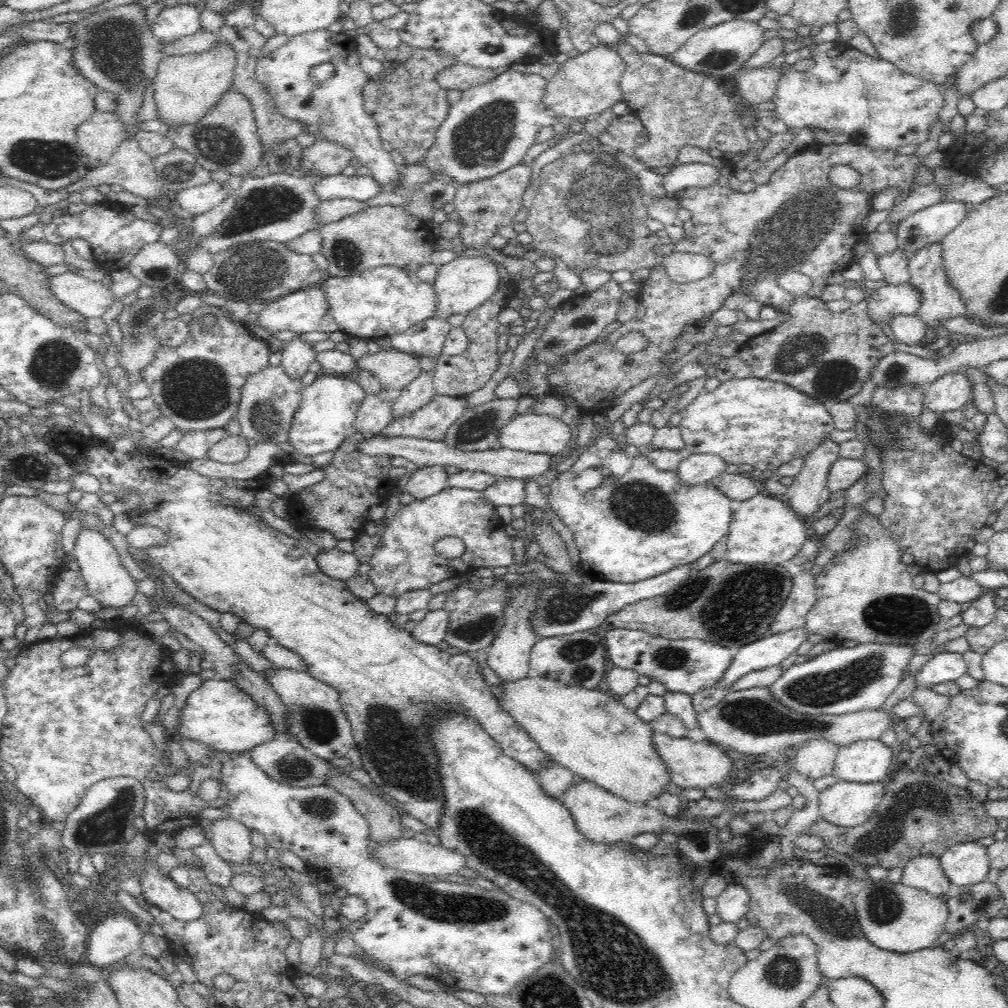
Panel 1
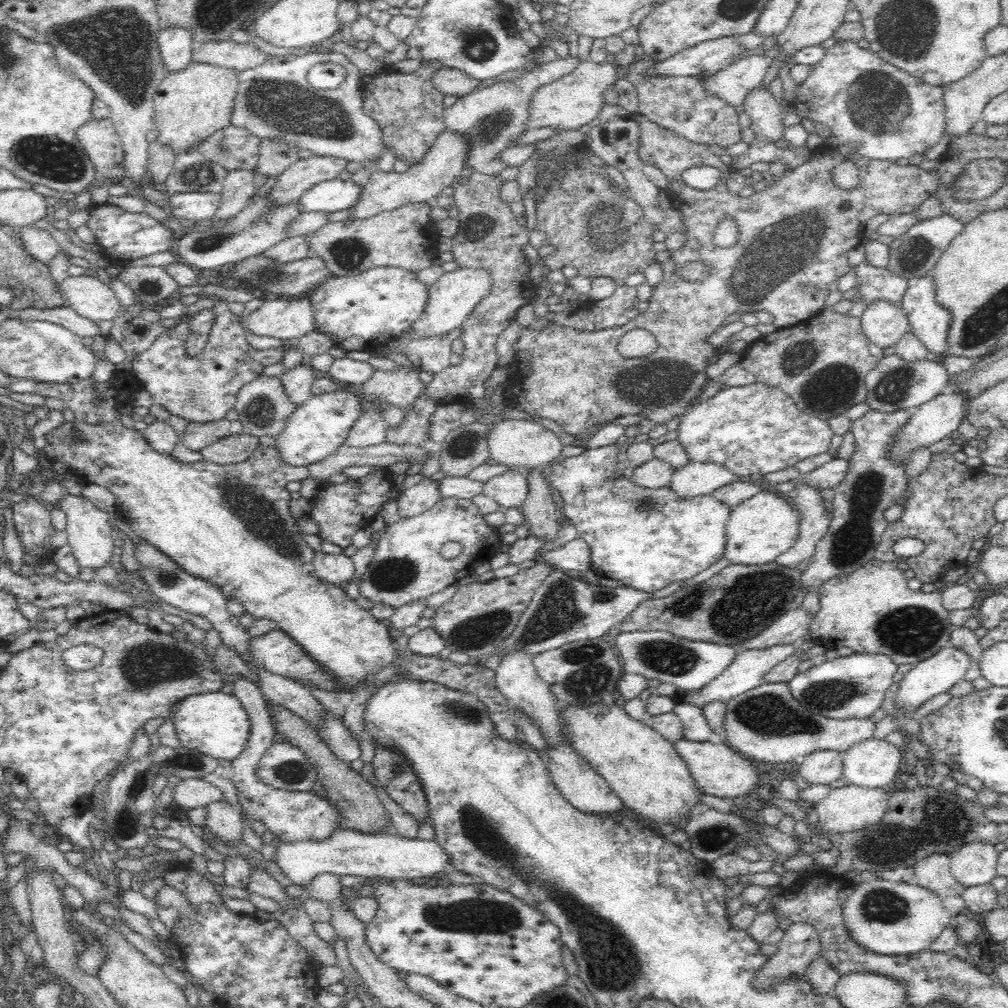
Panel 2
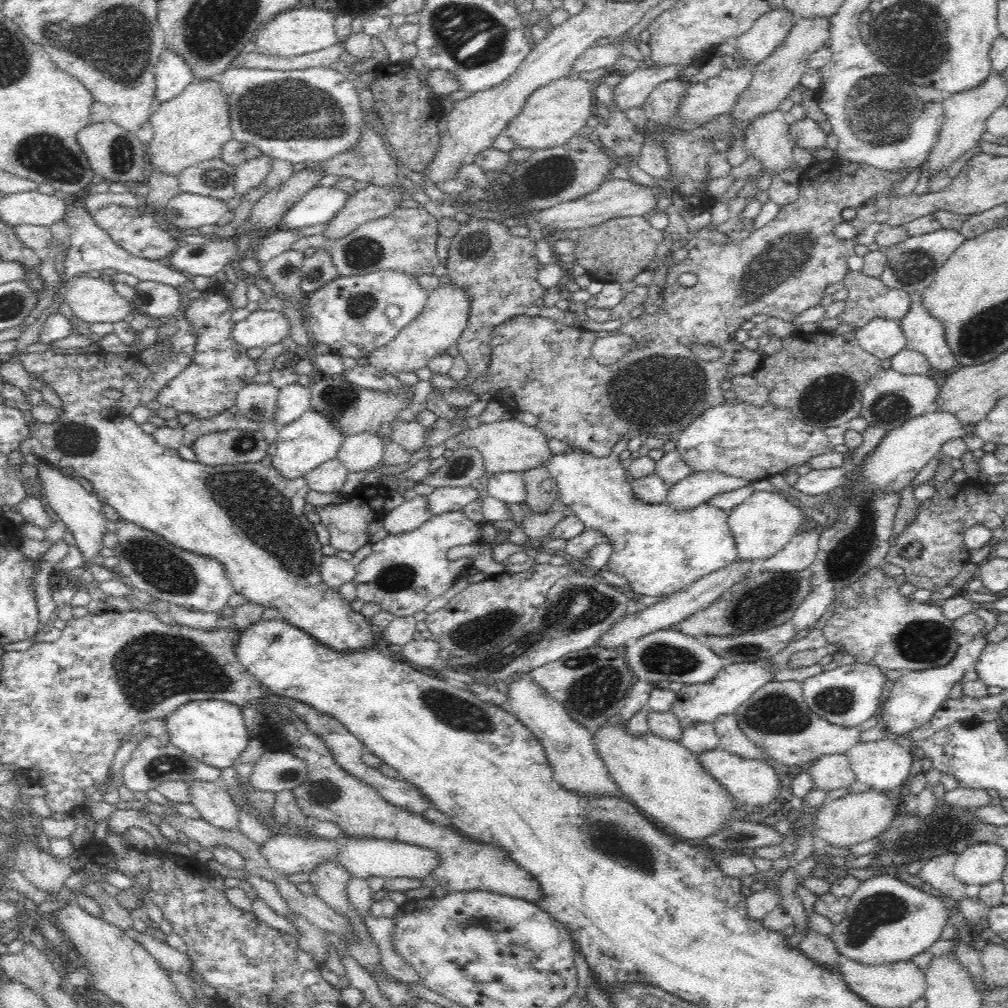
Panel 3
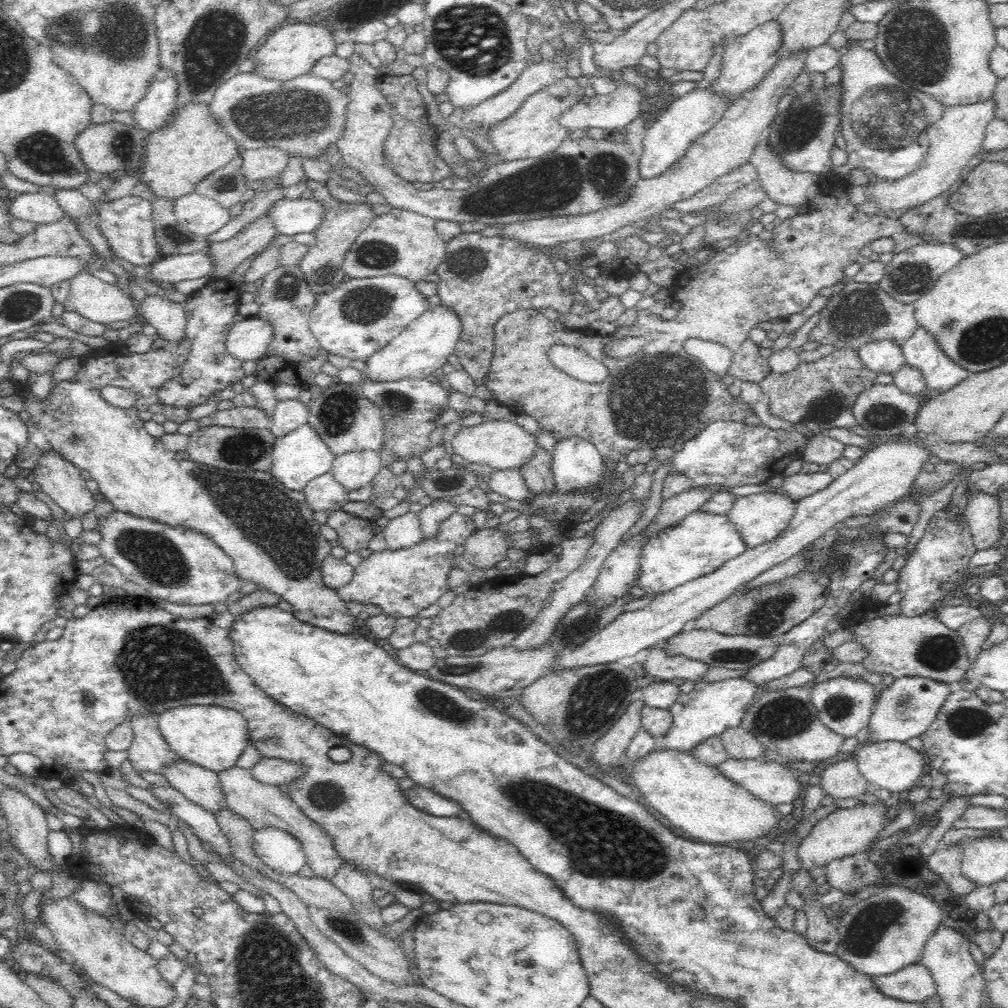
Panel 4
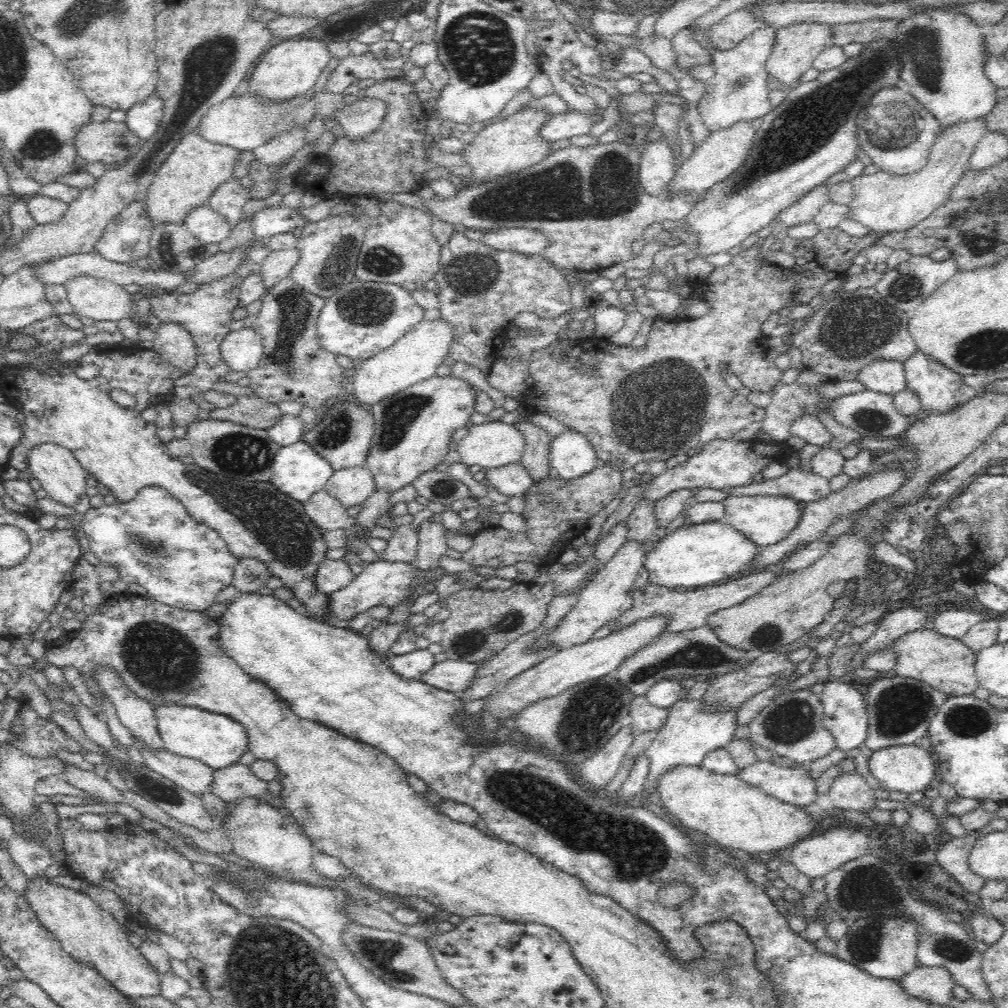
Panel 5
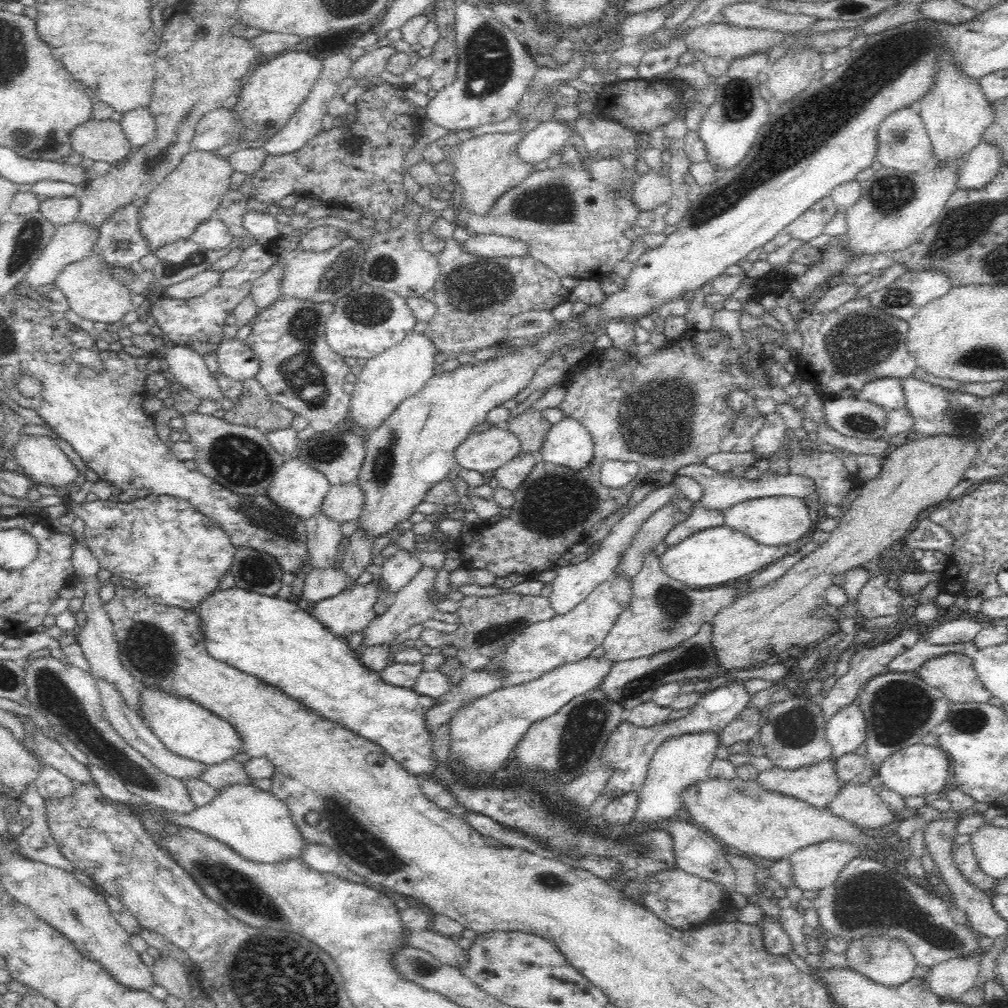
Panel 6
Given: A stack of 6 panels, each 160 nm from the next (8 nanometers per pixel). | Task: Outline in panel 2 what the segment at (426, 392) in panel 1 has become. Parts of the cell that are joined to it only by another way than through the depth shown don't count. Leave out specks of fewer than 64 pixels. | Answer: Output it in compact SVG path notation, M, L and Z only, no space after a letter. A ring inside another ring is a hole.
M420 395L416 402L405 411L405 421L397 428L389 428L386 432L386 441L394 445L426 446L431 440L431 416L436 410L434 401L424 399Z

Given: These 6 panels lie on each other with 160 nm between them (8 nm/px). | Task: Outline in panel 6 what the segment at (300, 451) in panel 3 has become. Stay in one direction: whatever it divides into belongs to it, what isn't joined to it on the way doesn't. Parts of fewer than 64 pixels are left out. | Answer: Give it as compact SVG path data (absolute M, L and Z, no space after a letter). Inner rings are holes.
M292 457L287 459L284 466L272 476L271 486L266 496L275 506L278 506L279 510L290 513L293 518L298 518L301 522L308 522L321 511L321 505L330 490L331 487L324 475L318 473L307 463Z

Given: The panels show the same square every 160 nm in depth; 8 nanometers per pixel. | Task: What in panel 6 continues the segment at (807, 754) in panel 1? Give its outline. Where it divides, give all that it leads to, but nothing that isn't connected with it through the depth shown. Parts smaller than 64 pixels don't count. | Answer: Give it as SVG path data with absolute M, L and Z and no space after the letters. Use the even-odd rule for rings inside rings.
M846 783L826 808L862 829L885 828L896 820L870 784Z

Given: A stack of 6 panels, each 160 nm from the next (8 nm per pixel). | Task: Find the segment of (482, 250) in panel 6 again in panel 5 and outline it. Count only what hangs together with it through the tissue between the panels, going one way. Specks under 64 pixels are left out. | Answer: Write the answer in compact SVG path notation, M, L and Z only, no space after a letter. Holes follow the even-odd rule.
M528 228L496 229L486 231L480 243L496 251L508 251L523 255L541 254L546 237L540 231Z

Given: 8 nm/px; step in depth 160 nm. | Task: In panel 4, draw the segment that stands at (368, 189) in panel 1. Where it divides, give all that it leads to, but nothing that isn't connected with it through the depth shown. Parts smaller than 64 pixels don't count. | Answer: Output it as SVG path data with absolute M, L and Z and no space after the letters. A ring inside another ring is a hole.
M282 197L276 200L268 210L268 217L277 234L296 236L314 232L324 216L324 205L316 199L288 199Z

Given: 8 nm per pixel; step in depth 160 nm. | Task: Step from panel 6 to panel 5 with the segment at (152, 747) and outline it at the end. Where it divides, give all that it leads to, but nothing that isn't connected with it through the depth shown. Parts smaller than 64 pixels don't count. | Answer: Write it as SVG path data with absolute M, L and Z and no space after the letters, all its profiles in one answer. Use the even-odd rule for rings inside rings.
M131 732L130 735L133 736L133 740L135 743L134 748L140 751L140 755L142 755L142 760L144 764L147 765L147 768L149 768L153 772L156 772L157 774L159 774L159 776L162 776L164 780L172 780L172 782L175 782L178 786L180 786L180 788L188 790L194 795L202 794L202 792L206 792L206 790L210 790L210 786L212 784L212 776L214 772L213 768L206 766L203 762L200 762L199 760L193 758L186 758L185 756L174 754L173 752L165 750L164 748L154 749L152 747L148 747L146 743L142 743L140 739L134 737L134 735L131 734Z

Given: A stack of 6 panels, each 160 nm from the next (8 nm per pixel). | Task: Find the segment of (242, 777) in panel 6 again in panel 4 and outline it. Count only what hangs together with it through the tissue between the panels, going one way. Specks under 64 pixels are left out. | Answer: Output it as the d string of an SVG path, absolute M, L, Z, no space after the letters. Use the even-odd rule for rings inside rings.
M239 766L223 770L218 773L218 776L224 807L235 812L238 816L244 817L253 829L262 828L262 826L275 826L295 836L307 856L305 871L308 874L316 874L321 879L330 879L338 870L338 866L342 866L344 862L338 857L332 839L328 838L328 834L321 826L306 817L289 795L280 791L279 787L258 782L253 777L251 769Z

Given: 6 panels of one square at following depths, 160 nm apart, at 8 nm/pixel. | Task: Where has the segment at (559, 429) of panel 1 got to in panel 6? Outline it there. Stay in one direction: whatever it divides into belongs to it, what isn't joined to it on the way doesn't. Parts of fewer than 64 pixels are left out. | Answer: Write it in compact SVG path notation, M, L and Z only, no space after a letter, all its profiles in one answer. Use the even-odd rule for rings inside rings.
M492 426L486 431L472 433L461 442L455 453L455 462L463 470L483 474L505 466L520 452L521 444L515 434L506 427Z

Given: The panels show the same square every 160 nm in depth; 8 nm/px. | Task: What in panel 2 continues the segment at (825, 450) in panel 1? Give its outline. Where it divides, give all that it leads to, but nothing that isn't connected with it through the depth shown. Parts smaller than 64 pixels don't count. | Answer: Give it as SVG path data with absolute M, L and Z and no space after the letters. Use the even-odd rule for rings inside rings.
M799 482L786 497L801 516L799 534L794 545L773 562L778 566L795 568L800 562L809 562L812 558L816 545L828 531L830 520L816 488Z

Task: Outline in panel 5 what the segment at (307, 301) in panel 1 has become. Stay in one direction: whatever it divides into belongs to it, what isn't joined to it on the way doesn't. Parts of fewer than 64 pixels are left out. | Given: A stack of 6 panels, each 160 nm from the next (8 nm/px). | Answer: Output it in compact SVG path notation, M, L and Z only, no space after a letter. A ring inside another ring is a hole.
M253 328L230 331L219 349L228 370L247 374L259 365L263 353L262 341Z

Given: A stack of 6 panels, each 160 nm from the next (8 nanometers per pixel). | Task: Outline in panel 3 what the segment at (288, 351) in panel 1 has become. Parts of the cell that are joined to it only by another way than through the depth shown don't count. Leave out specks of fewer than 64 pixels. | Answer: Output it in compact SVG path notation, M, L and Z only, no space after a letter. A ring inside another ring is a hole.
M299 384L287 385L279 390L274 418L278 428L291 425L310 410L311 392L309 387Z

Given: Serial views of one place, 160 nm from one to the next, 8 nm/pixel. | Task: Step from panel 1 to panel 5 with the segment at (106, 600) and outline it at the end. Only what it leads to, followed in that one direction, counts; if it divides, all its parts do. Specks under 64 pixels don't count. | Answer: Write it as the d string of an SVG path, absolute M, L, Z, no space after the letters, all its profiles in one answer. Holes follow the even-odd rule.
M52 442L44 444L38 444L38 446L32 446L32 450L29 451L27 457L27 477L30 479L36 479L42 485L42 494L52 498L55 502L64 505L65 507L74 507L79 499L85 496L86 491L86 475L87 472L78 463L76 456L72 455L66 448Z

